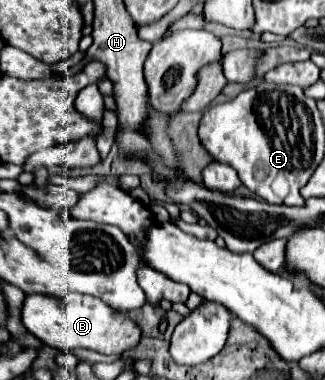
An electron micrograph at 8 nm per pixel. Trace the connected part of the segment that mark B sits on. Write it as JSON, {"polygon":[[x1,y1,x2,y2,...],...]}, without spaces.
{"polygon":[[69,292,63,300,39,294,25,296,21,308,21,322,27,332,37,336,43,344,67,352,73,352,75,348,87,348,101,354,123,354,125,350,137,346,141,338,141,330,131,318,127,318,125,314,115,316,115,310,103,304,103,300,77,292]]}

